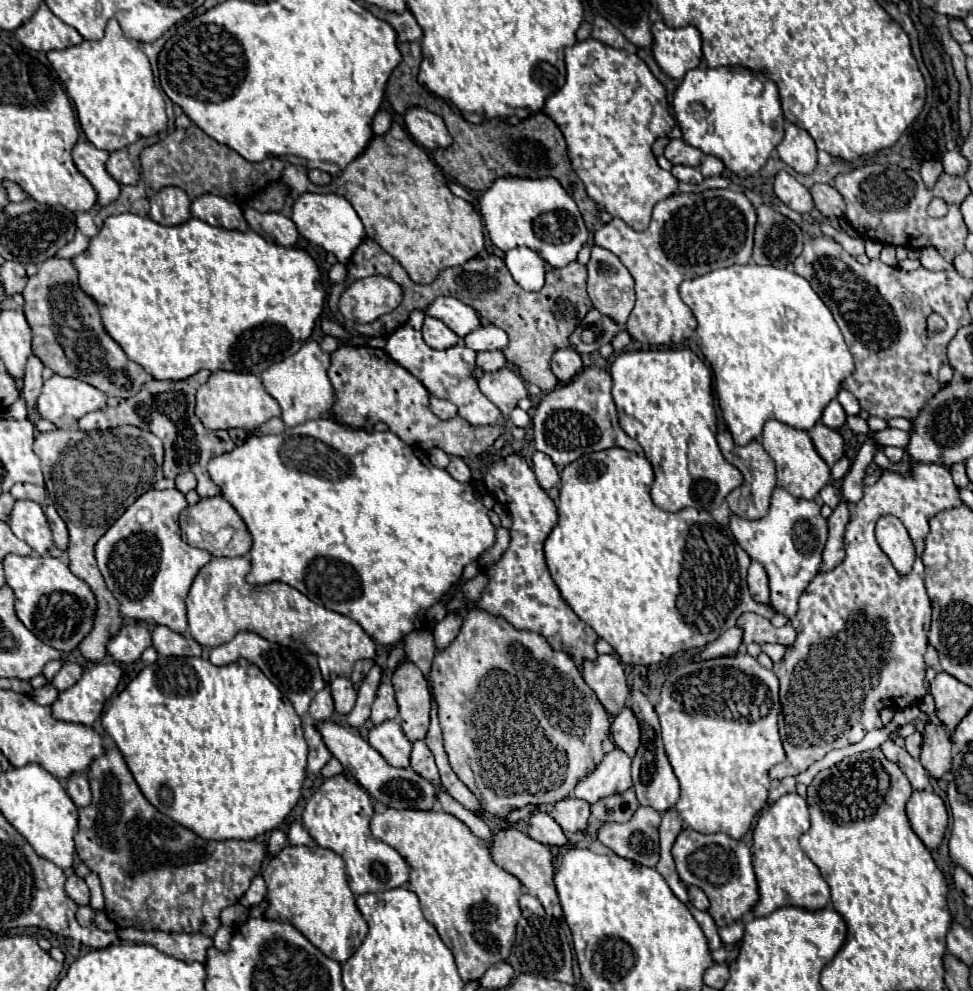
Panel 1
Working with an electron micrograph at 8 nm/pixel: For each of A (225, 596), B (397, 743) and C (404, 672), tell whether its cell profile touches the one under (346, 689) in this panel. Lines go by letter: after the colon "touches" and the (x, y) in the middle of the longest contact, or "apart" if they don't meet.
A: touches (340, 677)
B: apart
C: apart

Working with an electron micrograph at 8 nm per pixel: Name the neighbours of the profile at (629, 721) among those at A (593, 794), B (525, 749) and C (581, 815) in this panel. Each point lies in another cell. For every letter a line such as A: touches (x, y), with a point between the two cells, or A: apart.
A: touches (624, 752)
B: touches (609, 727)
C: apart

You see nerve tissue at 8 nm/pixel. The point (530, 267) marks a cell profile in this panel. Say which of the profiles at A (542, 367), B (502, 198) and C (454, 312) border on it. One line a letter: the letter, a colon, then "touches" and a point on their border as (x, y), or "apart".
A: touches (517, 281)
B: touches (529, 249)
C: apart

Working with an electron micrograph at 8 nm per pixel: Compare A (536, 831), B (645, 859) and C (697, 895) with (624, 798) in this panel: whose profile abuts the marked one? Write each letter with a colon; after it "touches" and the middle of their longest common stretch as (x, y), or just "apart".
A: apart
B: touches (622, 821)
C: apart

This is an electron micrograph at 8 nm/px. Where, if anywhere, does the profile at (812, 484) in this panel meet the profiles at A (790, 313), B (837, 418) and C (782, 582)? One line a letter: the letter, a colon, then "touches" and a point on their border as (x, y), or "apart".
A: touches (783, 423)
B: apart
C: touches (794, 495)

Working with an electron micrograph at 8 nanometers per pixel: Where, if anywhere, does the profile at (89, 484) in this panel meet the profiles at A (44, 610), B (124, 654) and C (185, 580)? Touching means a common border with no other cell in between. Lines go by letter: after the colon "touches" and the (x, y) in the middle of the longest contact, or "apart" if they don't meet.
A: touches (91, 593)
B: touches (111, 637)
C: touches (96, 561)

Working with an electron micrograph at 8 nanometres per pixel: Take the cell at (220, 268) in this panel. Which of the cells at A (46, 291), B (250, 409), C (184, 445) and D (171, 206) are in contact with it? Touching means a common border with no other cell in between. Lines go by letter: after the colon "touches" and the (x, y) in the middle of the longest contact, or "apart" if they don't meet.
A: touches (103, 322)
B: touches (236, 371)
C: touches (181, 379)
D: touches (167, 225)

